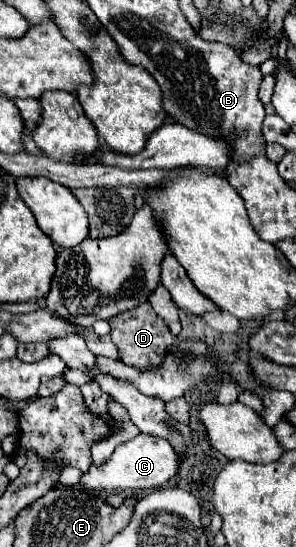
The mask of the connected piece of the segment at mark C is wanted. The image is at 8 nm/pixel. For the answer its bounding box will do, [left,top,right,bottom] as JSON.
[82,434,180,492]

